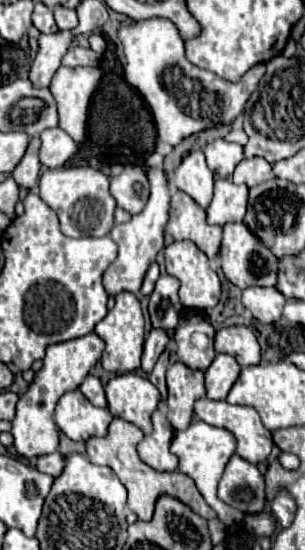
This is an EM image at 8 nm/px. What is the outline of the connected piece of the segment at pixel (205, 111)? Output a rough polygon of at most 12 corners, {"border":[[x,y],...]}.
{"border":[[175,25],[119,29],[125,79],[173,147],[233,123],[265,75],[189,63]]}

